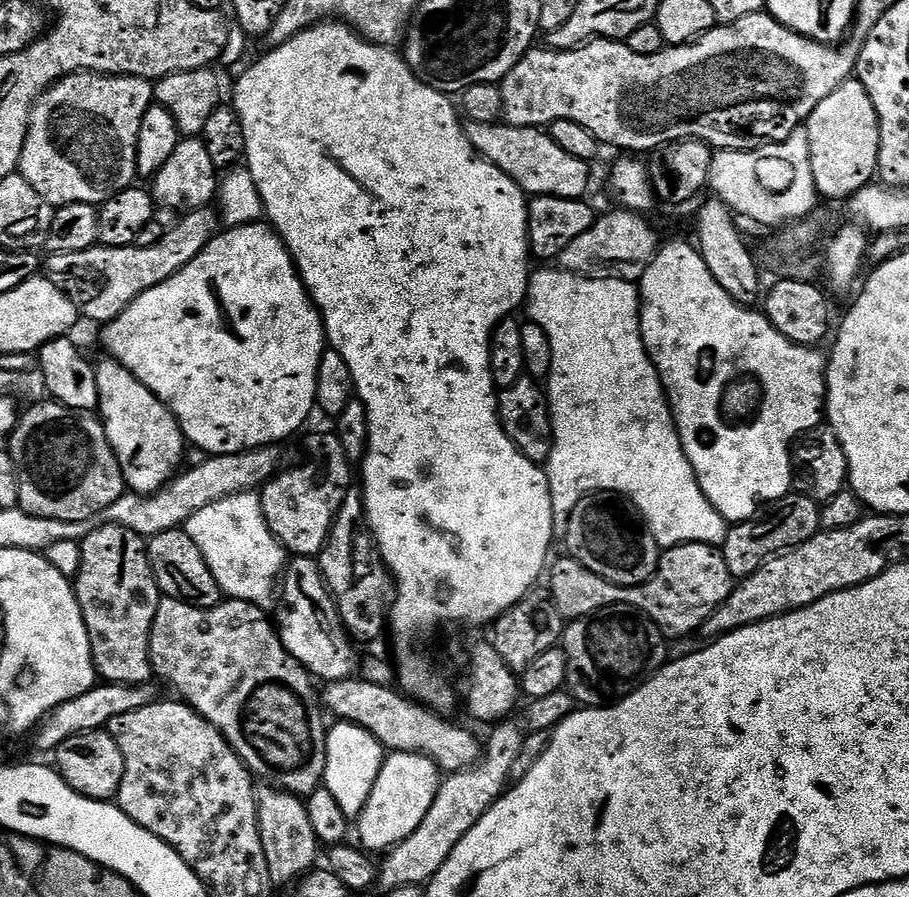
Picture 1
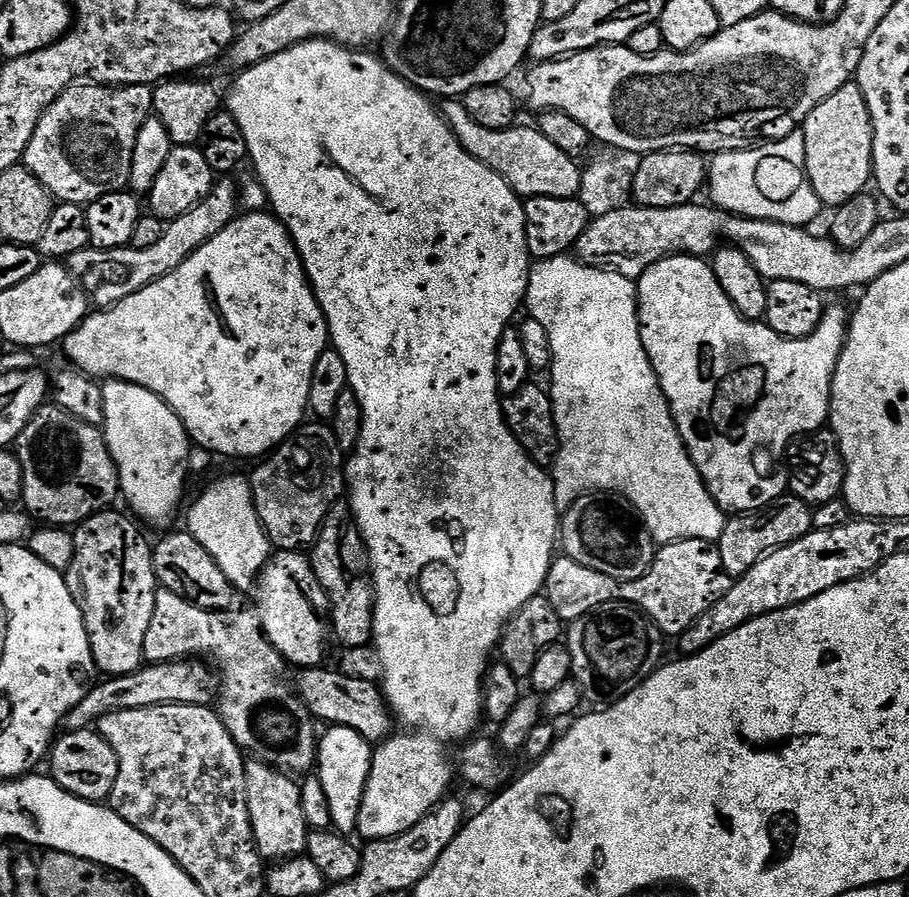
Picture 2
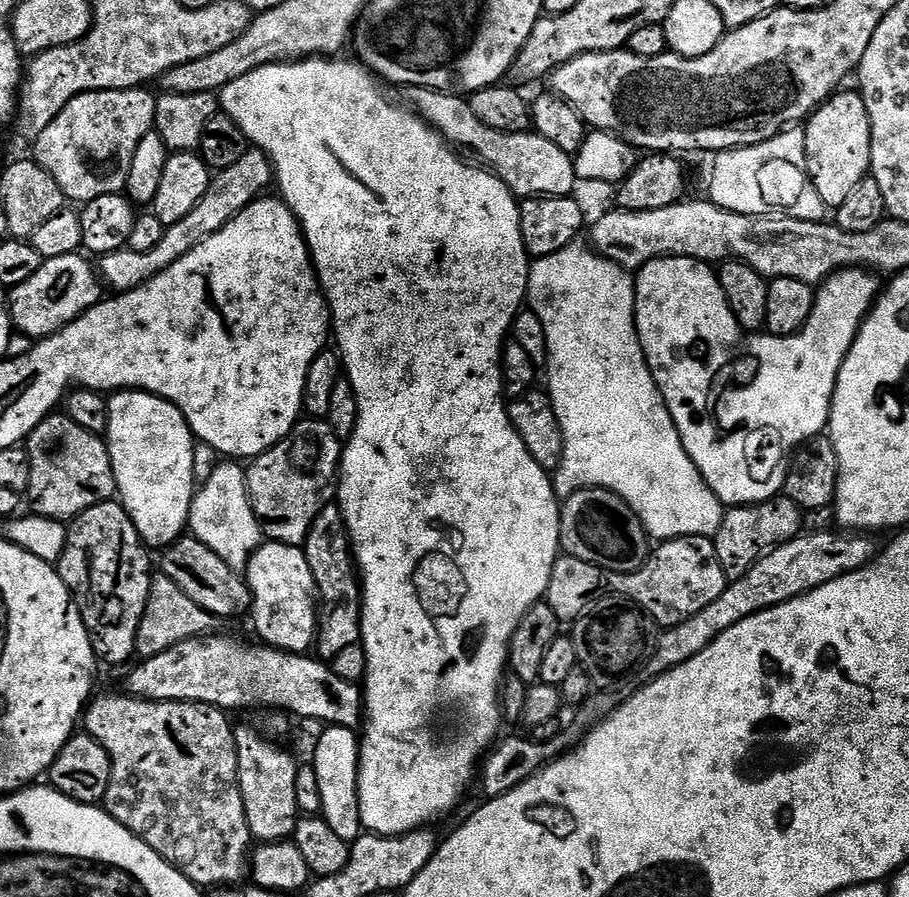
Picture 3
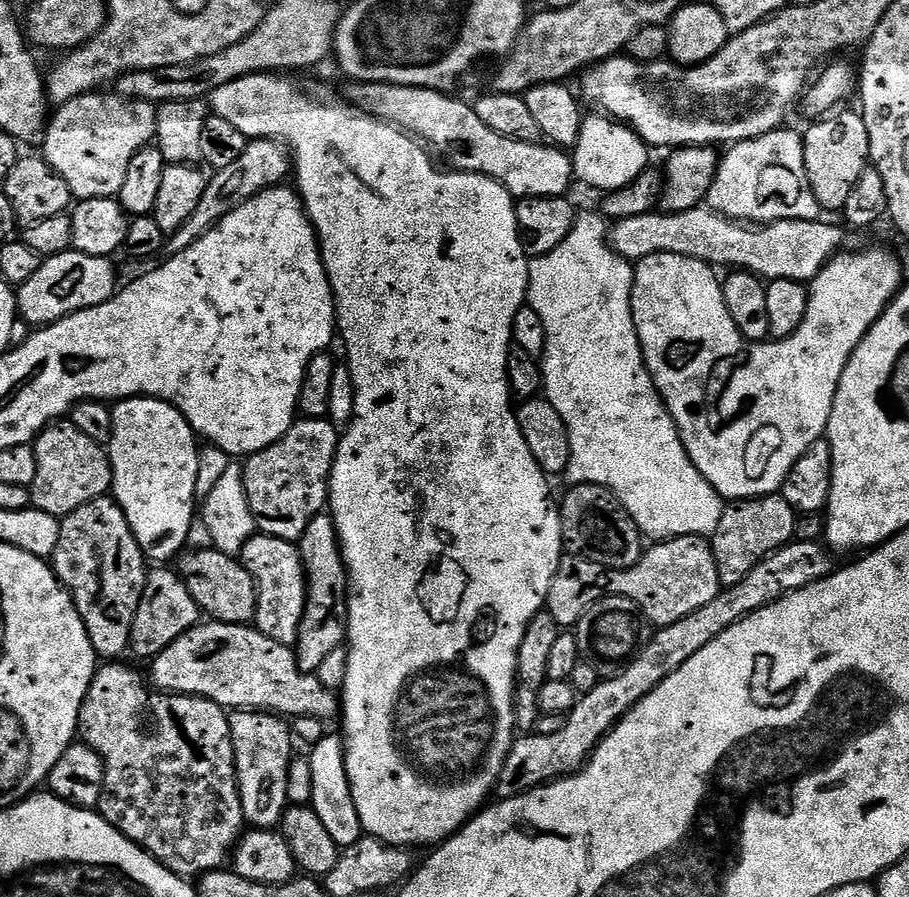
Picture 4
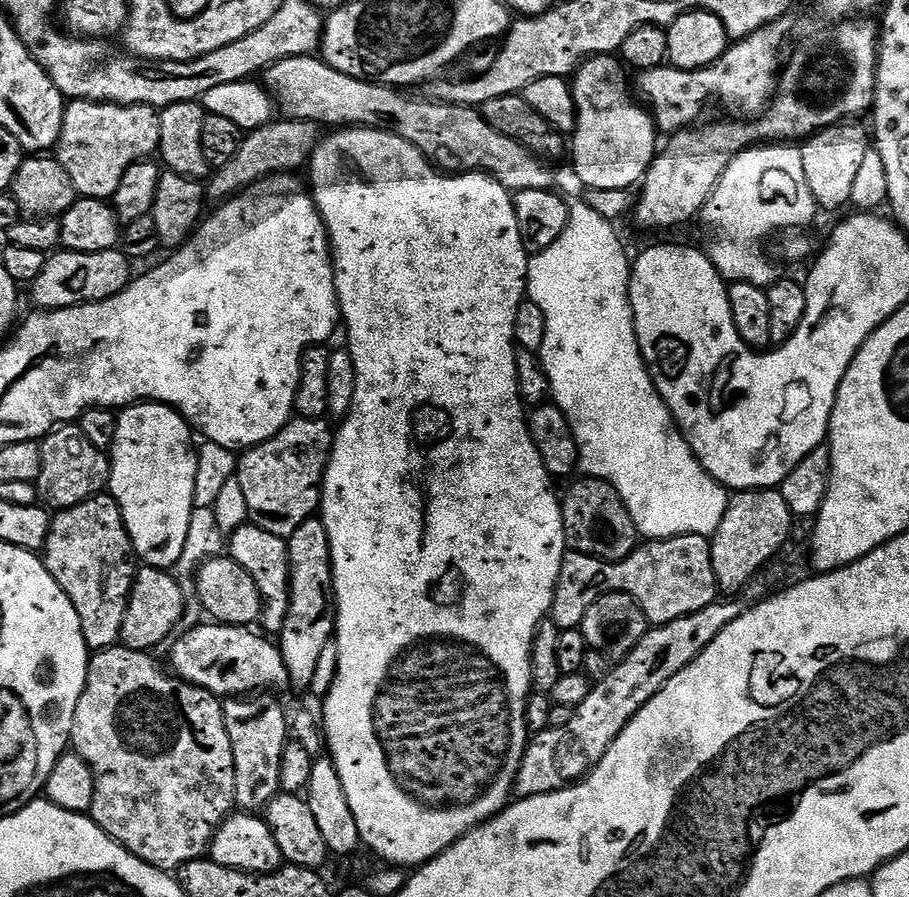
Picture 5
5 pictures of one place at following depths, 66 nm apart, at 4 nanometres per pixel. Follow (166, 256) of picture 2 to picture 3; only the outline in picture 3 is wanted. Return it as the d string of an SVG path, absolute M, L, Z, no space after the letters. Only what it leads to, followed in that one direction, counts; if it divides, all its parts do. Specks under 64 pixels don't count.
M255 146L249 147L248 152L242 154L241 160L234 162L234 166L226 166L226 170L213 175L212 184L206 190L206 194L202 194L202 202L198 202L198 206L194 206L194 210L190 210L190 214L186 214L182 222L165 227L162 242L158 242L154 250L145 252L121 250L99 257L98 272L103 283L107 287L109 284L113 288L111 291L116 294L134 291L174 262L178 262L178 258L190 254L190 250L194 250L194 246L210 238L210 234L226 227L238 213L246 210L248 204L261 194L267 193L264 191L268 187L271 189L273 184L274 173L268 156Z

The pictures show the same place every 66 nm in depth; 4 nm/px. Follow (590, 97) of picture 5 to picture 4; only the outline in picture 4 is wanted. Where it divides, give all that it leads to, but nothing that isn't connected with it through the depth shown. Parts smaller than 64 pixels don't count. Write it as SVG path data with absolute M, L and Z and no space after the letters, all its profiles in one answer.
M603 114L585 115L572 156L575 179L592 188L601 188L601 193L613 192L634 182L634 178L643 174L649 167L648 152L650 153L649 145L645 144L644 139L631 126Z

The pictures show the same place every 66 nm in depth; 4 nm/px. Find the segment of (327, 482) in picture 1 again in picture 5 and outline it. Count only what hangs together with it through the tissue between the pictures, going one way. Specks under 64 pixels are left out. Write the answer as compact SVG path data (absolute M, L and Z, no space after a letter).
M293 418L288 421L288 425L282 430L278 430L278 434L274 434L266 442L255 444L253 448L247 449L239 457L236 465L234 479L238 482L238 486L242 486L242 495L246 497L246 506L248 507L248 518L251 523L258 525L262 530L267 530L269 534L275 536L289 537L294 534L294 530L298 530L298 526L302 526L302 522L313 519L317 515L320 506L320 490L324 487L324 471L328 468L328 460L332 456L332 442L334 439L333 425L328 425L327 419L305 420L303 418Z

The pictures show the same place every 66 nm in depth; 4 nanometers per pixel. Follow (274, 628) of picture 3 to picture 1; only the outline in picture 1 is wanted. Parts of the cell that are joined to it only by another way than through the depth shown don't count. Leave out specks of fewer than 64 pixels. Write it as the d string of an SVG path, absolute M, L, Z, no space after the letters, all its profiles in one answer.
M292 556L287 561L278 588L278 607L274 627L280 633L282 646L317 681L347 680L358 672L358 655L354 641L344 628L319 563L311 556Z

